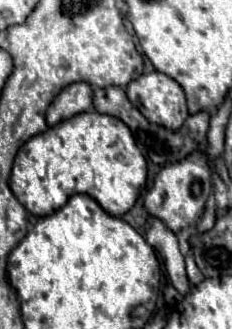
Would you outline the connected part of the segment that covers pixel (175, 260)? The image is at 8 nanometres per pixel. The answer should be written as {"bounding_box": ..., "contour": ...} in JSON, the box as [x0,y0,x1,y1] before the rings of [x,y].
{"bounding_box":[145,217,189,295],"contour":[[[151,217],[149,229],[145,233],[145,241],[161,255],[173,287],[185,295],[189,291],[189,283],[185,275],[185,261],[183,261],[183,255],[179,253],[177,235],[165,225],[165,221]]]}

